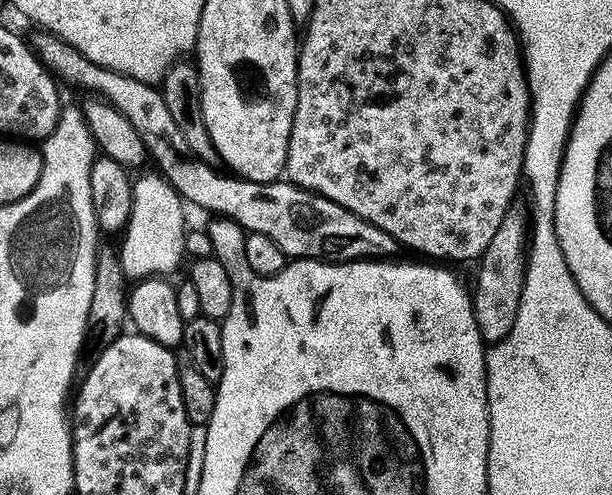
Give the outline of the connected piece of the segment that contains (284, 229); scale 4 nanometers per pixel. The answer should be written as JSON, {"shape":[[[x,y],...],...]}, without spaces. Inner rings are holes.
{"shape":[[[38,31],[34,41],[32,40],[32,48],[37,53],[39,61],[50,70],[59,82],[67,81],[70,85],[79,85],[82,89],[88,89],[86,91],[89,94],[109,101],[120,111],[120,115],[124,115],[124,119],[128,119],[128,123],[132,123],[132,127],[136,127],[136,135],[140,135],[140,139],[145,143],[149,160],[151,162],[154,160],[158,164],[157,172],[165,177],[172,188],[181,195],[183,202],[190,204],[191,201],[192,204],[214,213],[210,215],[226,217],[229,221],[234,221],[239,225],[246,233],[268,235],[268,239],[272,239],[272,243],[276,243],[276,247],[280,247],[280,251],[284,251],[287,258],[290,259],[313,259],[341,263],[367,259],[390,259],[397,254],[394,252],[399,252],[398,241],[392,239],[392,235],[388,235],[388,231],[380,231],[380,227],[368,223],[368,219],[360,219],[360,215],[348,211],[348,207],[340,207],[340,203],[332,203],[332,199],[313,193],[310,189],[302,189],[299,185],[291,185],[286,179],[247,181],[237,175],[225,177],[224,174],[218,173],[222,171],[215,166],[204,163],[198,157],[191,157],[188,143],[184,143],[184,134],[180,131],[180,127],[176,127],[176,122],[172,119],[161,92],[151,82],[132,79],[128,75],[92,63],[92,59],[88,59],[80,51],[76,51],[76,47],[72,47],[54,33]]]}

